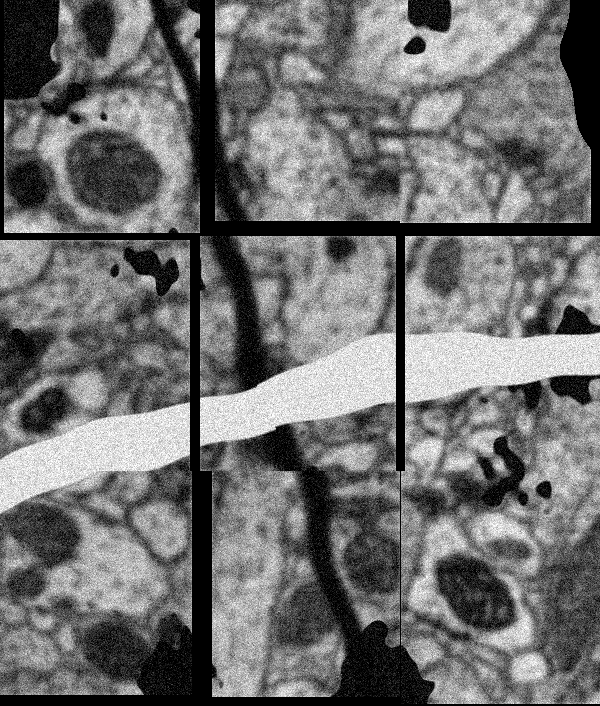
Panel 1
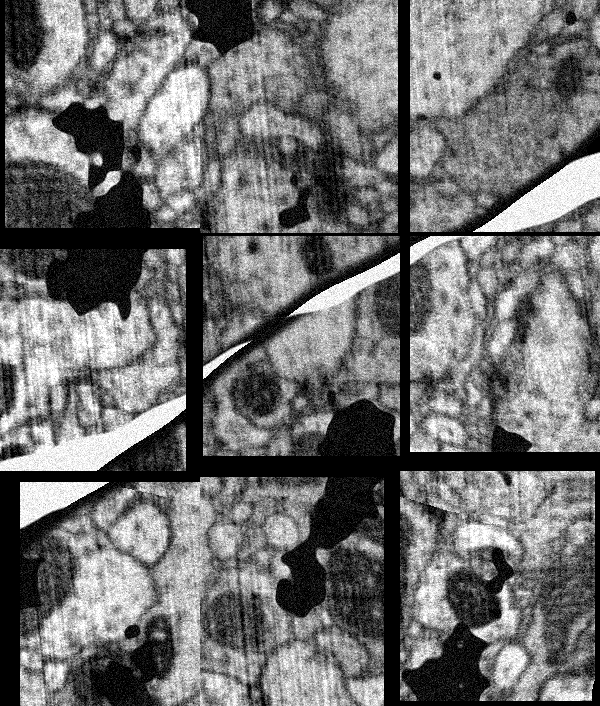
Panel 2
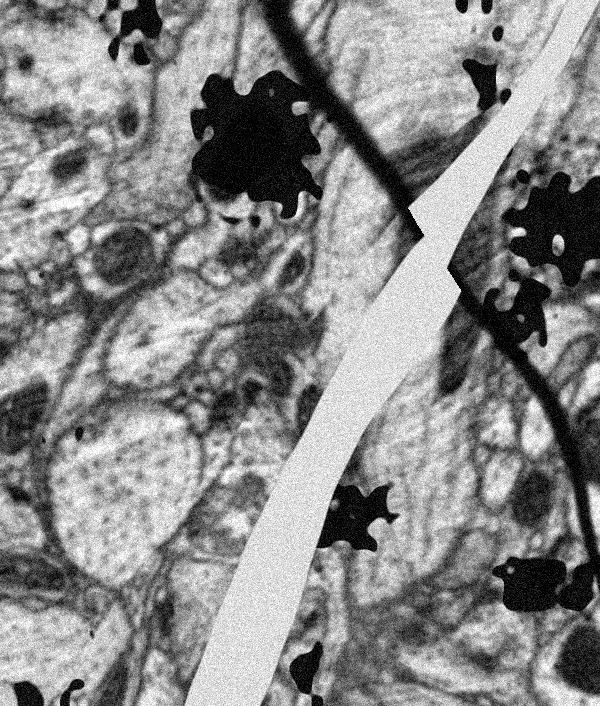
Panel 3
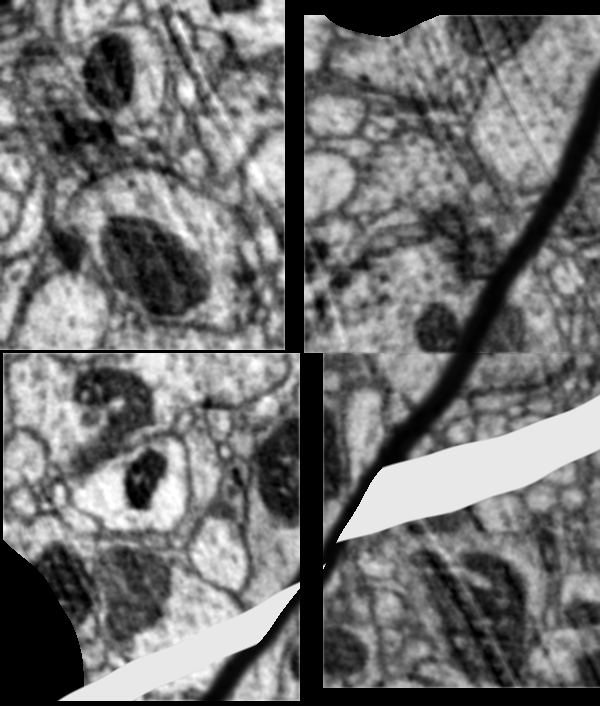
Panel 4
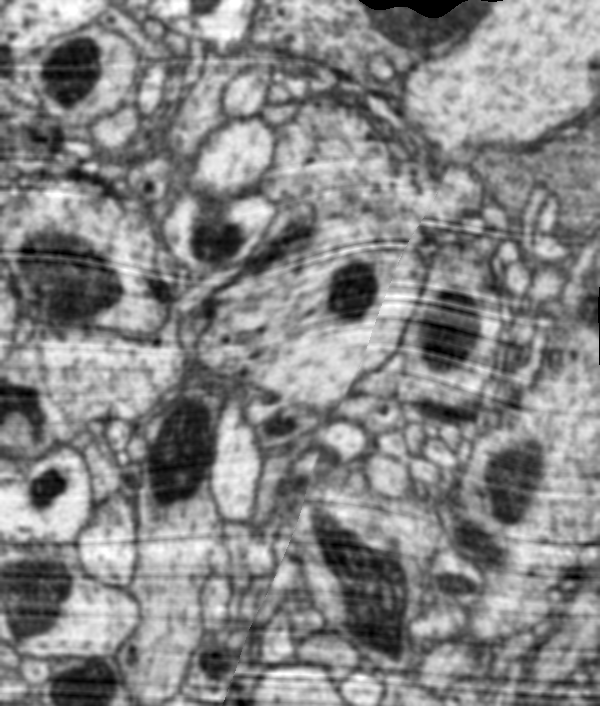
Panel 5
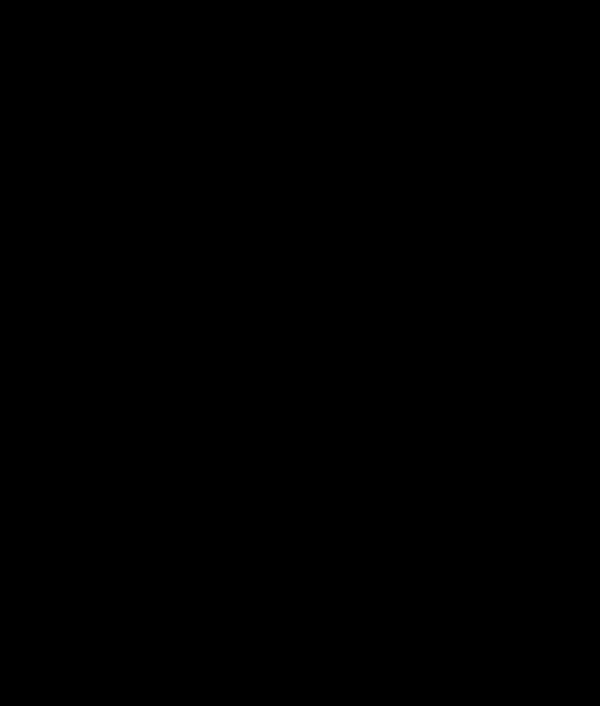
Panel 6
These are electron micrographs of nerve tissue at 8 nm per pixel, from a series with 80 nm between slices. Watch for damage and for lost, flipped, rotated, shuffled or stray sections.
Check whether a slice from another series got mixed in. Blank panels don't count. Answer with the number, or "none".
3

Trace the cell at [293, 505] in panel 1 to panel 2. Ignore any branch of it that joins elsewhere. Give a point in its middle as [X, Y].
[224, 537]

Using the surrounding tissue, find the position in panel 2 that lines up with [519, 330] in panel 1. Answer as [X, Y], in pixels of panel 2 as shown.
[489, 378]

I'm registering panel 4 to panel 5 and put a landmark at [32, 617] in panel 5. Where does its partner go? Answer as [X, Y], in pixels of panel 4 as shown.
[136, 614]

